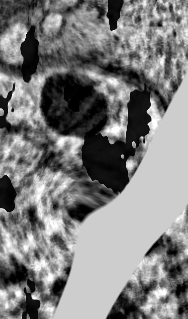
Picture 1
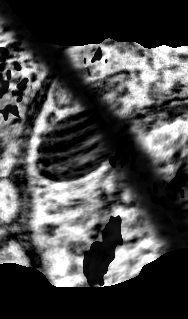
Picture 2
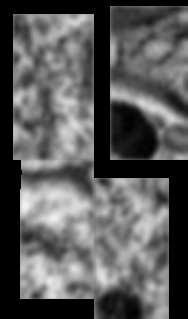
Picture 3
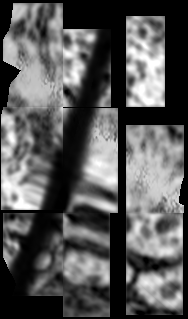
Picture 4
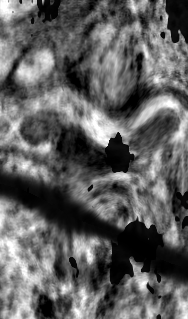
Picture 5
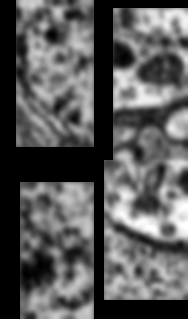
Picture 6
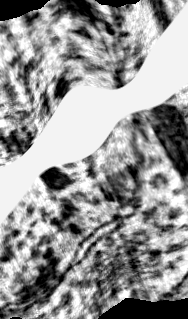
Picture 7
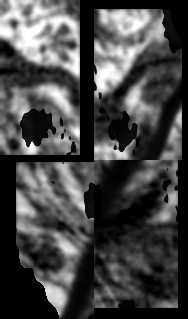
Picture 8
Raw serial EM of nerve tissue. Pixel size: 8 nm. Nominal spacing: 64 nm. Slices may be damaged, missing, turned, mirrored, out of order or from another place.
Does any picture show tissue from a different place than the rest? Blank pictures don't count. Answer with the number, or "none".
8

